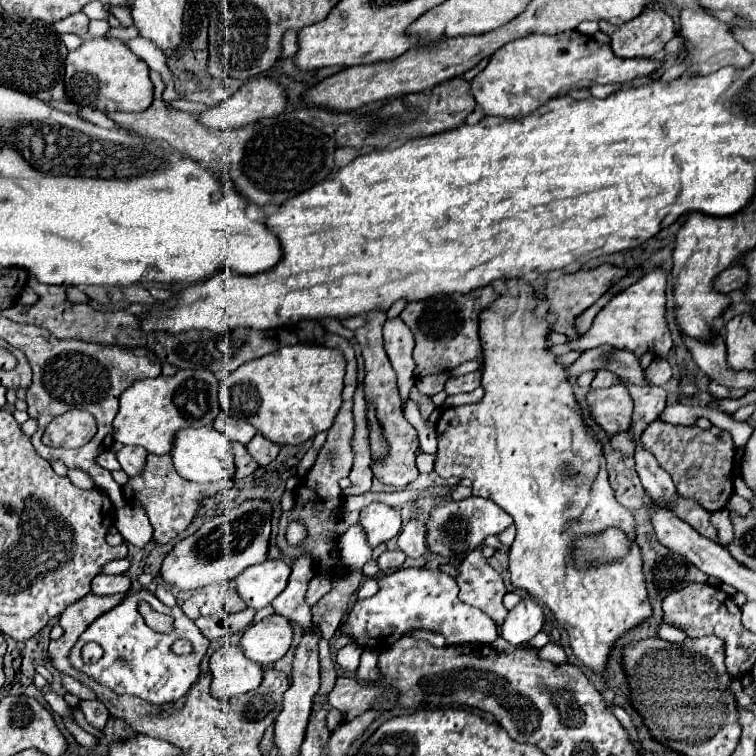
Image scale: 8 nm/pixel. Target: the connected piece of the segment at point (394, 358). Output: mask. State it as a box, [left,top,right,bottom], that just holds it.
[384,318,414,408]

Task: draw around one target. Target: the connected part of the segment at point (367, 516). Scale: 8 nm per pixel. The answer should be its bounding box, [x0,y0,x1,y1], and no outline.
[358,502,402,548]

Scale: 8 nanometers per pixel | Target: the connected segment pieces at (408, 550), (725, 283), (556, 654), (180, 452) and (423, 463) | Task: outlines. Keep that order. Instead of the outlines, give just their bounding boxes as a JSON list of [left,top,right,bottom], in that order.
[[398,516,426,558],[714,264,748,294],[540,644,566,664],[172,428,234,482],[416,452,435,472]]

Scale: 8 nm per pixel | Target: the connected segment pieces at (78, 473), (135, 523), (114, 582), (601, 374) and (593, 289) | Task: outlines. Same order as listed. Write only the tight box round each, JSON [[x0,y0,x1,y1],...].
[[68,468,94,488],[114,506,154,548],[92,574,130,596],[592,370,622,388],[546,264,628,340]]

